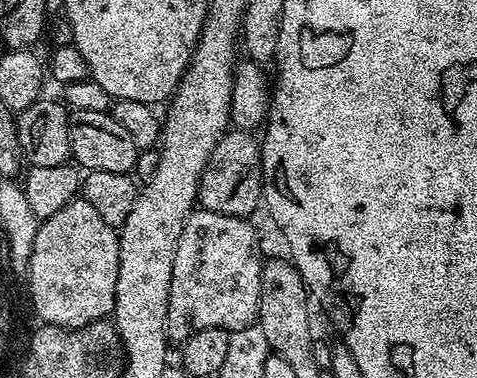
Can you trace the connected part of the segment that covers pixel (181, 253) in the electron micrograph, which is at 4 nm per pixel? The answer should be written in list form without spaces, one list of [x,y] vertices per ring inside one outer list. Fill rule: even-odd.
[[[205,208],[193,210],[188,215],[186,226],[182,226],[182,238],[178,238],[178,250],[174,254],[174,270],[168,295],[169,337],[173,341],[183,342],[198,330],[225,328],[228,333],[232,333],[255,325],[260,314],[261,267],[259,238],[245,217],[214,214]]]

